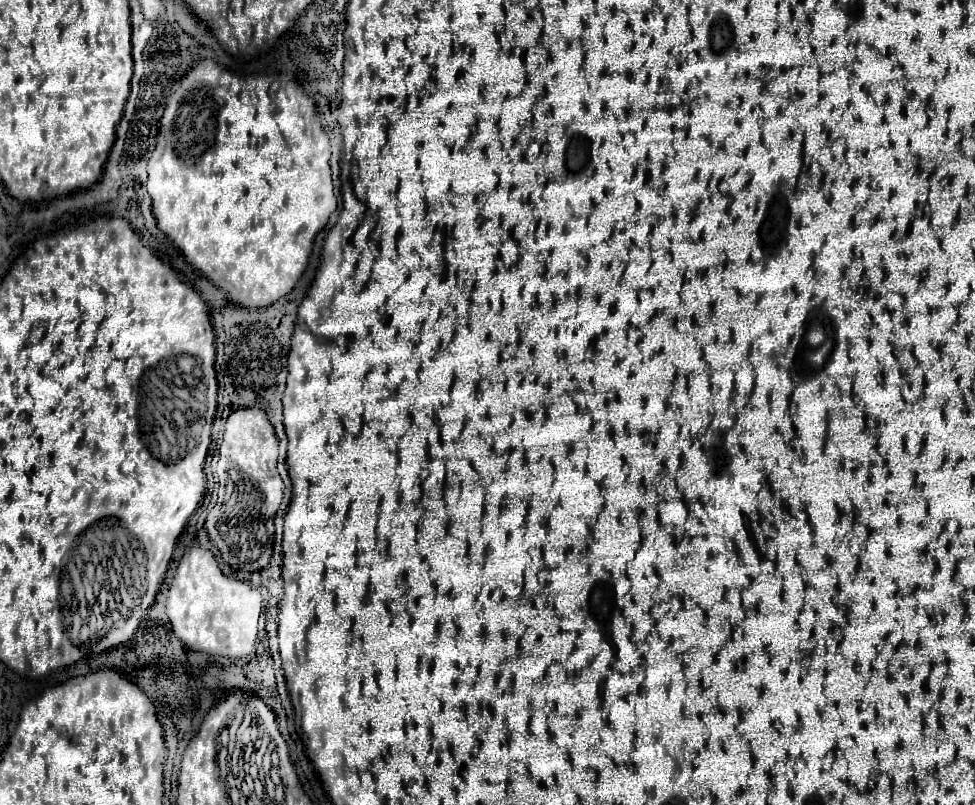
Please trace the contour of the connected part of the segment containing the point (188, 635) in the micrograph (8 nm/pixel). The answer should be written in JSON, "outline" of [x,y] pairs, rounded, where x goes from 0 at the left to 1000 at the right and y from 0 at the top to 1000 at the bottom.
{"outline":[[[198,673],[190,681],[190,688],[182,703],[169,755],[179,790],[194,807],[247,817],[257,812],[264,800],[270,738],[251,722],[229,716],[218,686]]]}

